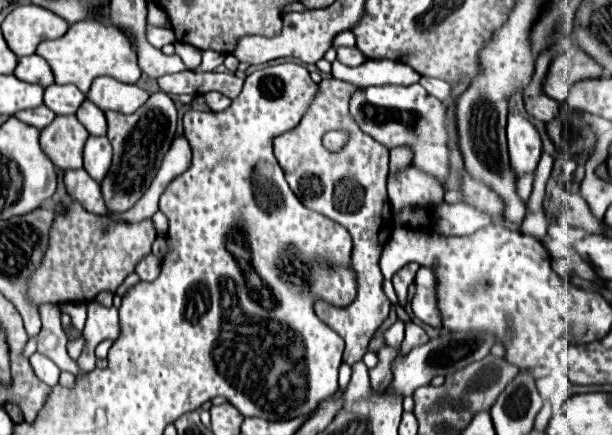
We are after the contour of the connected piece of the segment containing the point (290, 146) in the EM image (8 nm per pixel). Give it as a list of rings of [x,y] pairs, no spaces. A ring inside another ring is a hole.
[[[324,78],[320,82],[318,96],[314,98],[300,124],[274,140],[274,154],[280,158],[280,168],[284,170],[286,182],[298,200],[306,208],[344,226],[352,237],[352,266],[358,276],[356,300],[346,308],[334,308],[326,302],[316,302],[316,314],[346,342],[343,362],[350,366],[362,360],[372,334],[380,328],[390,312],[390,300],[382,290],[384,276],[378,266],[382,248],[390,238],[392,218],[392,208],[386,194],[388,150],[374,138],[366,136],[360,128],[354,128],[354,122],[348,116],[348,102],[356,90],[358,86],[350,82]],[[328,130],[348,132],[348,142],[338,152],[330,152],[322,144],[322,136]]]

